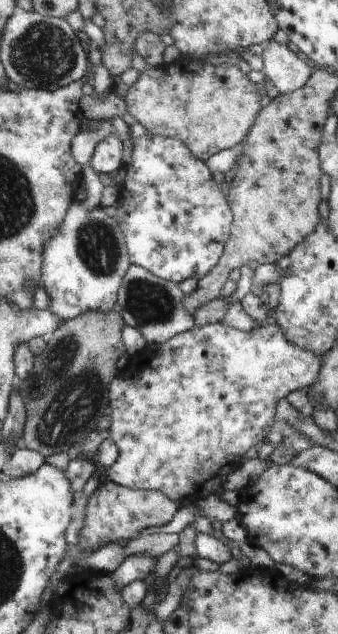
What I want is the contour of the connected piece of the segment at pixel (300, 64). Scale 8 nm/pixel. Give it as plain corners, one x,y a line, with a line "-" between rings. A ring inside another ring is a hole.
271,39
262,52
263,72
280,93
302,88
312,74
311,67
289,44

